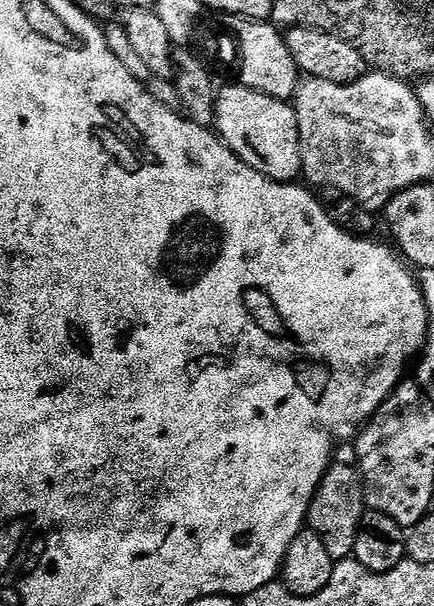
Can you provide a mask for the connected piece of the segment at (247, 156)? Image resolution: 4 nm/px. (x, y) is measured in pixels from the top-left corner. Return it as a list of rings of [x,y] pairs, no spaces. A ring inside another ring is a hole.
[[[220,86],[215,96],[214,130],[219,138],[245,165],[257,169],[266,179],[295,183],[303,173],[303,158],[294,106],[288,100],[269,97],[257,89],[234,86]]]

